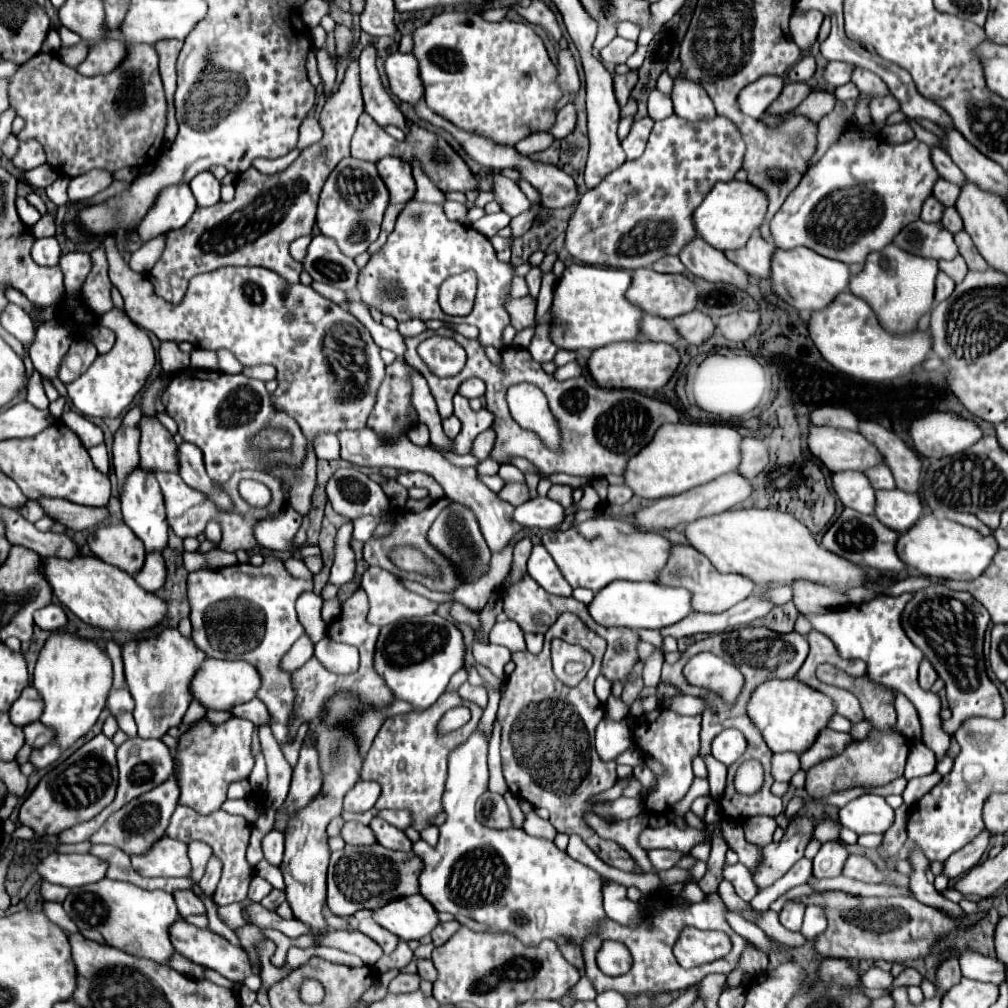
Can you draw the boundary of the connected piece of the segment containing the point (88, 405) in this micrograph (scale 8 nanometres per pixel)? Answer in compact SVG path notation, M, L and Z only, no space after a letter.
M111 309L109 313L105 313L101 317L101 325L117 335L113 349L105 355L99 355L81 377L77 377L67 385L67 391L69 399L81 411L81 415L99 419L117 419L127 411L135 395L143 389L155 365L155 351L147 333L119 309Z

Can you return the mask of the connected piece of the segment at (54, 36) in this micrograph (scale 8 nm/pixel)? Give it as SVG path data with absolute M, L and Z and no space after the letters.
M51 27L51 29L49 29L49 35L47 35L45 43L43 43L43 51L45 51L45 53L57 53L59 49L61 49L59 31L57 31L55 27Z

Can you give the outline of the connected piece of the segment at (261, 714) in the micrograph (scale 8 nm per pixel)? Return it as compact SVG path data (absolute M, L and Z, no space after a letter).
M251 699L251 701L243 703L243 705L235 705L235 707L229 709L229 713L253 721L257 727L263 725L263 723L269 725L269 711L267 711L267 707L259 699Z

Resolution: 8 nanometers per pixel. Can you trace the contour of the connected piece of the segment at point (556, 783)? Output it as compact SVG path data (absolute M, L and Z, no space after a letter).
M563 613L559 619L557 619L557 623L547 631L547 639L553 639L553 637L559 637L559 639L563 639L563 641L569 641L569 643L575 643L575 645L581 645L585 651L589 651L591 655L593 655L593 665L591 669L589 669L589 673L587 673L587 677L577 685L577 687L565 687L563 683L559 683L557 681L557 677L555 677L555 673L551 671L551 669L541 669L541 655L543 655L543 651L539 653L539 655L533 655L533 653L529 653L527 649L525 651L517 651L517 653L513 653L513 659L515 659L515 671L509 675L509 679L507 679L507 689L505 689L505 693L503 693L503 697L501 697L501 703L499 703L499 711L497 711L497 719L499 719L499 723L501 723L501 727L503 727L503 733L501 733L501 763L503 763L503 777L505 777L505 781L507 781L507 787L509 787L509 791L513 793L513 795L521 795L525 801L529 801L533 807L545 807L547 811L549 811L549 821L551 821L551 825L559 831L559 833L567 833L567 835L579 835L591 849L593 849L593 853L599 857L599 859L603 859L607 865L611 865L611 867L617 867L617 869L623 869L623 871L635 871L635 861L629 857L629 853L625 851L625 849L621 849L617 843L613 843L613 841L605 841L605 839L601 839L595 831L591 831L585 823L583 823L583 813L585 811L591 811L591 807L585 807L585 803L587 803L587 799L591 797L591 795L595 795L595 793L599 793L599 791L605 791L605 789L609 789L609 787L613 787L615 785L615 781L617 781L617 773L615 773L615 763L613 761L609 761L609 763L605 763L605 761L601 761L601 757L597 755L597 751L595 751L595 727L597 727L597 723L603 719L603 715L605 715L605 707L601 705L601 701L597 699L597 695L595 695L595 691L593 691L593 683L595 683L595 679L597 679L597 675L601 673L601 659L603 659L603 653L605 653L605 639L603 637L599 637L595 631L591 631L585 623L581 623L581 619L575 615L575 613Z

